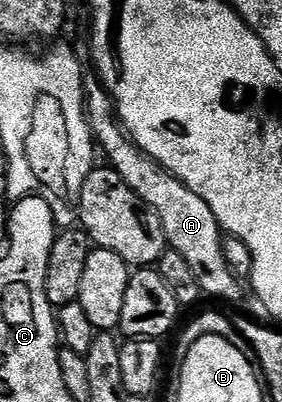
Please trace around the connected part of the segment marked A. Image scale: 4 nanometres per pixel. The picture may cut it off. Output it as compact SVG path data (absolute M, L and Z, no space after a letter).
M89 75L85 79L85 116L89 118L89 126L93 129L94 142L105 152L108 164L121 176L123 183L143 199L159 215L163 223L165 240L168 248L179 251L183 259L191 267L195 279L199 279L199 287L206 298L218 297L221 301L237 301L241 297L242 282L227 267L227 259L223 255L223 230L215 219L215 211L195 195L173 173L168 173L157 161L152 161L125 132L113 104L112 97L96 76Z

